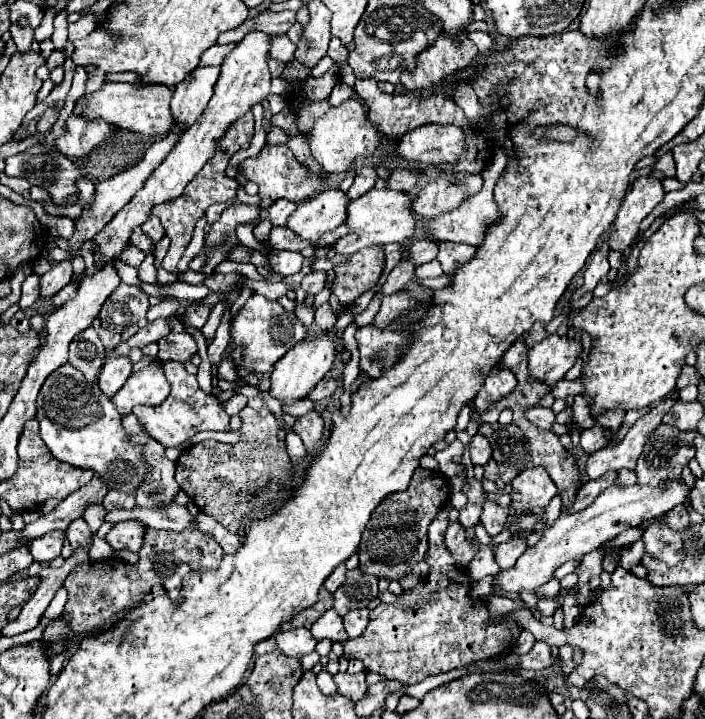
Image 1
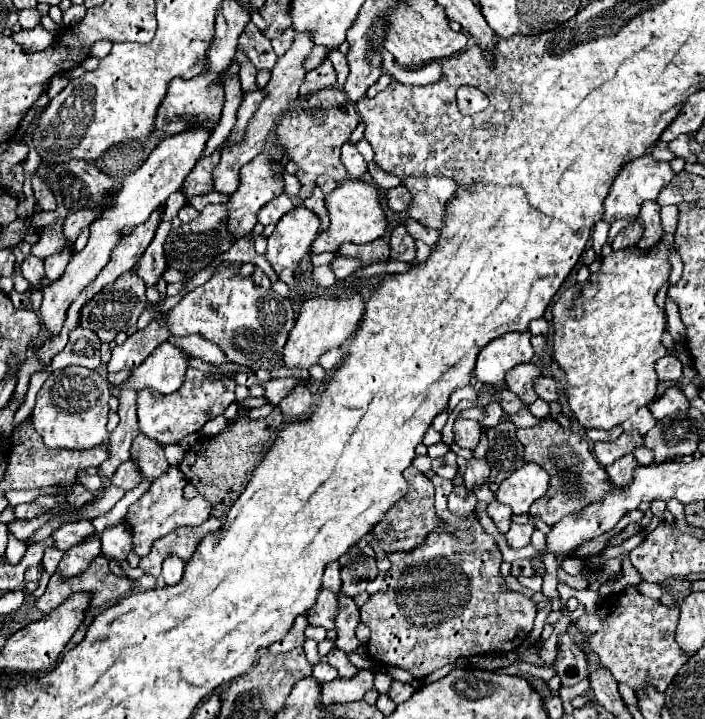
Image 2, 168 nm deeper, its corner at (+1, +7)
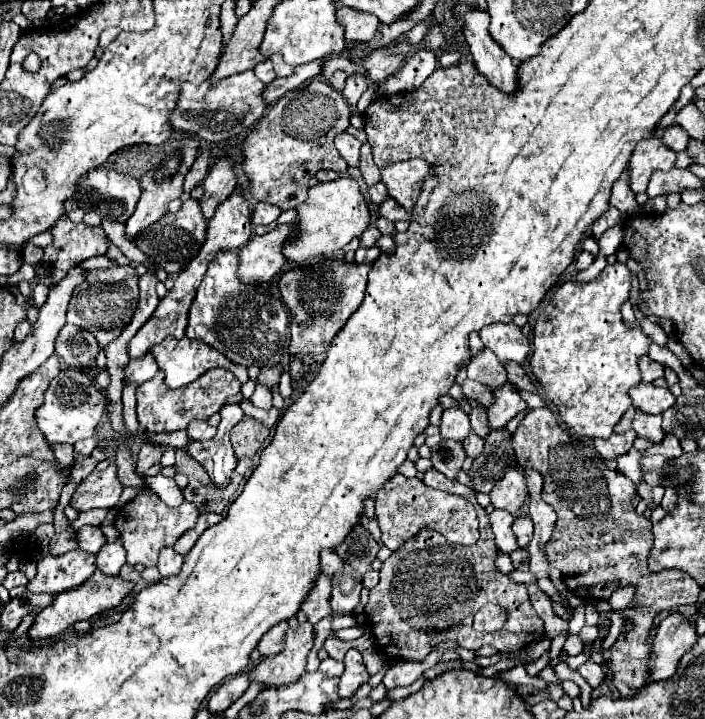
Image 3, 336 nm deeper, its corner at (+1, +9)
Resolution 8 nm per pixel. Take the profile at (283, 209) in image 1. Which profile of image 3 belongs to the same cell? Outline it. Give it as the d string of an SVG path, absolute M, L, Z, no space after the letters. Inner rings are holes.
M257 202L253 206L253 212L251 212L251 222L253 226L259 226L259 224L271 224L279 218L281 210L277 210L277 206L269 206L269 204L263 204L263 202Z

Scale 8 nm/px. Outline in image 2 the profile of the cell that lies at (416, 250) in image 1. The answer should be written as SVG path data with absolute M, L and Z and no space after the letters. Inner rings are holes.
M397 226L391 232L391 258L401 260L401 262L415 262L415 238L407 232L405 226Z

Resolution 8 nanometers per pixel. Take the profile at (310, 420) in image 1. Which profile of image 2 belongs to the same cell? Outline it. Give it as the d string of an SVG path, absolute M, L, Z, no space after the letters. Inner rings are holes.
M297 386L291 394L287 394L279 402L279 408L281 408L283 416L295 418L295 420L299 420L301 416L309 416L311 406L313 406L313 396L305 386Z

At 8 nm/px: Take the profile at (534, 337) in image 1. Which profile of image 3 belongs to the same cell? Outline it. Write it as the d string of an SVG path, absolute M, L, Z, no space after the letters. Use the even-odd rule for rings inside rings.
M513 322L509 324L491 324L485 326L481 332L483 344L495 352L499 362L523 362L529 354L529 340L523 336L521 328Z

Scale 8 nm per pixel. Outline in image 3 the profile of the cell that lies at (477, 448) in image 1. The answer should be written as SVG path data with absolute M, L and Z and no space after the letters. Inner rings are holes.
M457 406L447 408L441 414L441 426L439 426L439 430L441 430L443 438L463 440L465 434L469 434L469 430L471 430L469 416L461 408L457 408Z

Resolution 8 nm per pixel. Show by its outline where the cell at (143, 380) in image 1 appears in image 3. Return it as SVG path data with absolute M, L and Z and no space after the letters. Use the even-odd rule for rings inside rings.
M167 336L161 344L153 346L151 352L153 352L153 356L155 356L159 368L165 370L165 384L167 384L169 388L187 386L189 382L193 382L195 378L199 378L201 374L205 374L207 370L213 370L213 368L231 370L241 382L247 382L247 380L249 380L245 366L231 362L231 360L225 358L221 352L217 352L215 348L211 348L209 344L205 344L205 342L201 342L201 340L191 340L191 338L187 338L187 336L183 336L181 340L177 340L177 338L173 338L173 336Z

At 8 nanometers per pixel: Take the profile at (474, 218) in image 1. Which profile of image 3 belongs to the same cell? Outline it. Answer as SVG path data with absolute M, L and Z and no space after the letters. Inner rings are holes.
M419 158L407 162L393 162L381 168L381 182L387 188L387 194L395 198L407 212L411 212L427 172L429 164Z

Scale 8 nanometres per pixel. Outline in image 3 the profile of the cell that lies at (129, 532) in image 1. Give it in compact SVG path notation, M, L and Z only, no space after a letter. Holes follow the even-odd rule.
M121 540L115 544L105 544L97 554L97 568L107 576L119 576L121 566L125 564L125 548Z

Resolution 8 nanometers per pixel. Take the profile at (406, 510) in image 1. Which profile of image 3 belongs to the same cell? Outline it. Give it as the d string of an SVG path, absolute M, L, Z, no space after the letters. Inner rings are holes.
M403 474L391 476L385 482L385 486L381 486L381 490L377 492L377 496L375 496L375 518L377 518L379 528L381 528L381 542L389 550L397 550L399 546L403 546L423 526L437 530L449 542L463 544L463 546L471 546L479 538L477 514L475 514L475 508L471 502L467 502L461 496L429 488L419 478L405 478Z

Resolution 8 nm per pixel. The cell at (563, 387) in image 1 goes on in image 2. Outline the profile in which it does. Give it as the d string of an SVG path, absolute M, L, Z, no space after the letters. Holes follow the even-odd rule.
M545 376L545 378L539 378L537 380L537 396L543 398L545 402L559 402L559 384L555 378L551 376Z

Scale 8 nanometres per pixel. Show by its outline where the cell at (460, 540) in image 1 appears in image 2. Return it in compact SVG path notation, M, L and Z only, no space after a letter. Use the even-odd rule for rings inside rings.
M463 486L453 488L453 492L449 496L449 510L455 516L469 516L469 514L473 514L475 504L477 504L475 494L471 494L469 490L465 490Z

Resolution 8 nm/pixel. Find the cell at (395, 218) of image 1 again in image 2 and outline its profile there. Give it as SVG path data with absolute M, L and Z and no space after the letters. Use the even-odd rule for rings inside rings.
M347 180L339 188L335 188L331 194L327 194L327 210L329 210L331 224L329 224L327 232L321 232L315 238L315 242L311 244L313 254L337 252L337 248L345 242L351 242L351 244L371 242L375 238L381 238L389 228L387 216L379 204L377 186L361 182L361 180Z

